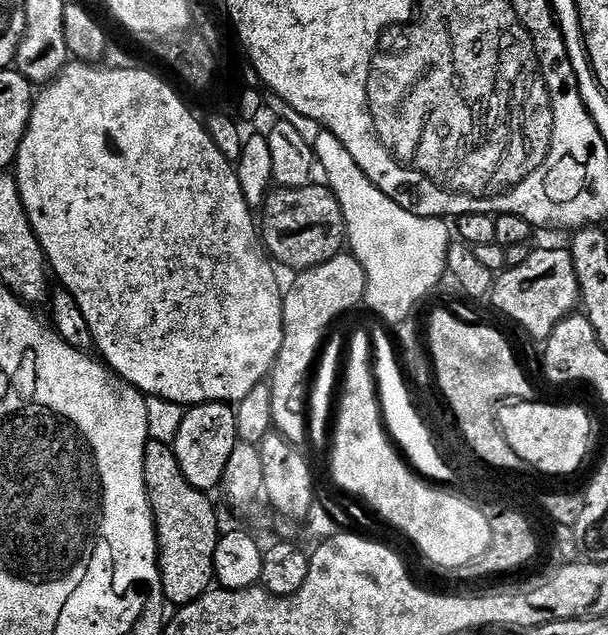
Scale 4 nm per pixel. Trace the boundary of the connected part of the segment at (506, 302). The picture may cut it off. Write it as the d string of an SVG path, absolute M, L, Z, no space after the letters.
M539 249L519 265L500 272L492 285L489 302L503 315L520 323L533 338L546 341L551 330L580 306L579 282L570 250Z

